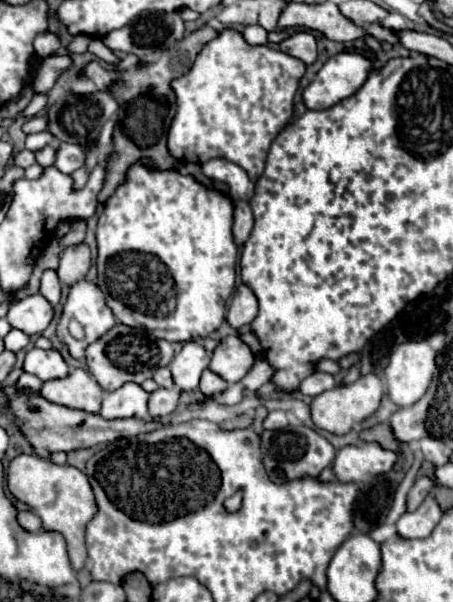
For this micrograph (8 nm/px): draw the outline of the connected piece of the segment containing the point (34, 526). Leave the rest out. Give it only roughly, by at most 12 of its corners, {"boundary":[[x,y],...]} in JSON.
{"boundary":[[21,511],[21,525],[29,533],[41,531],[41,521],[31,511]]}

